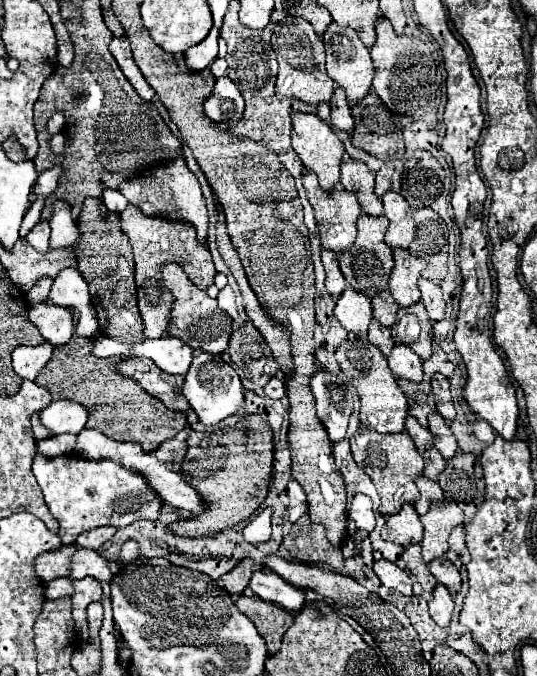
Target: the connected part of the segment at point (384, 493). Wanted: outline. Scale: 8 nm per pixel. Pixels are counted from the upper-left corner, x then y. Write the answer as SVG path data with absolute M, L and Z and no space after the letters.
M360 427L352 437L350 437L350 447L352 447L352 457L360 469L372 479L374 487L380 493L380 507L378 511L384 517L396 515L404 503L414 503L418 495L416 487L416 477L424 469L422 455L416 451L414 441L408 433L396 433L396 435L382 435L378 431Z

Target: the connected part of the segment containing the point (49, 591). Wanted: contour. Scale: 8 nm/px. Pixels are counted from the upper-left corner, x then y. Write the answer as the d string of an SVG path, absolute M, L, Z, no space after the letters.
M60 577L60 579L46 583L46 597L48 599L60 599L60 597L66 597L72 593L74 593L74 585L72 585L72 581L68 581L68 577Z

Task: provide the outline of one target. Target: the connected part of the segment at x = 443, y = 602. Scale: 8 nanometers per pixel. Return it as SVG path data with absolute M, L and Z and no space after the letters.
M436 585L432 591L432 601L428 603L430 607L430 617L434 619L434 623L438 623L440 627L448 627L450 625L450 615L454 609L454 601L448 593L448 589L444 585Z

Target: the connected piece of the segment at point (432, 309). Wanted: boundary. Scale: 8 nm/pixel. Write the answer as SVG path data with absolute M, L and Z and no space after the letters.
M420 279L418 281L418 287L420 287L420 291L422 291L422 303L424 303L424 307L426 307L426 311L428 311L428 317L432 319L432 321L440 321L442 317L444 317L444 307L446 307L446 303L444 303L444 299L442 299L442 289L440 289L440 285L436 285L434 281L430 281L430 279Z

